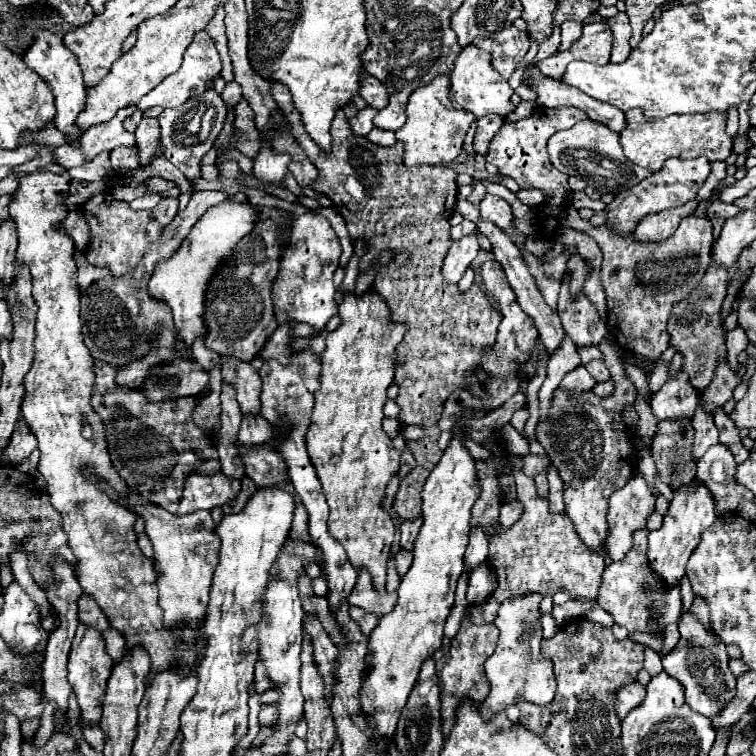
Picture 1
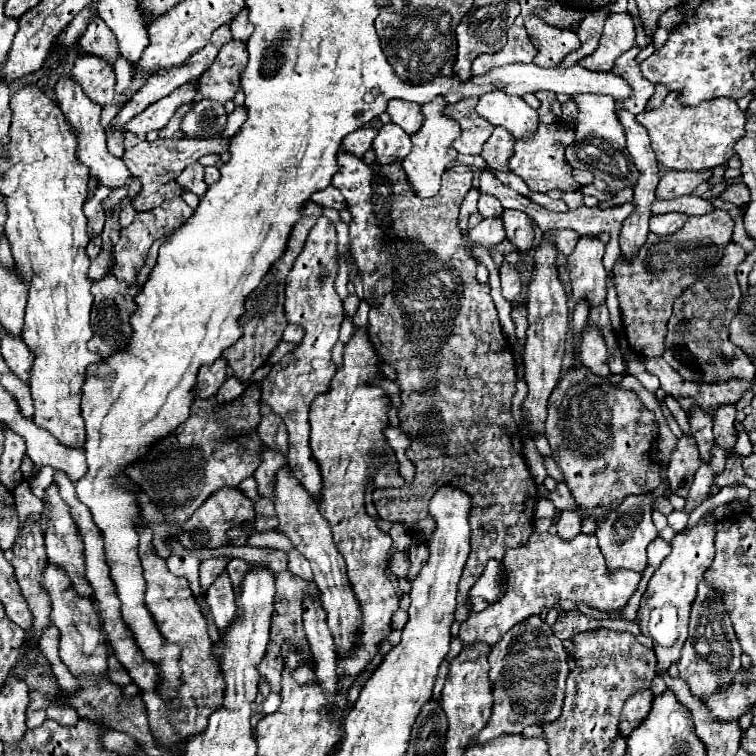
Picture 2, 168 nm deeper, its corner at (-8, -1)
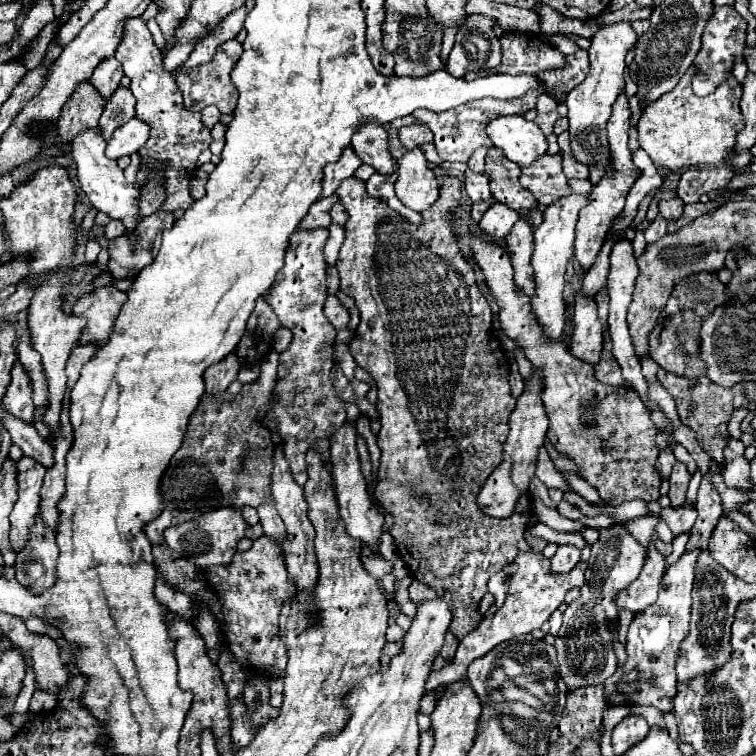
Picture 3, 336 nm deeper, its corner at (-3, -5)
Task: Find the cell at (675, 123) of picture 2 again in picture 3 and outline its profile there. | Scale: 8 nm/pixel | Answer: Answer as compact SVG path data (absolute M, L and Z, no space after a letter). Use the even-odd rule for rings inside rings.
M688 69L674 91L668 91L662 99L648 105L638 121L640 147L650 155L658 169L678 173L682 167L718 165L728 159L734 147L734 137L744 127L738 107L742 87L734 77L724 81L712 95L696 97L690 89L690 75Z

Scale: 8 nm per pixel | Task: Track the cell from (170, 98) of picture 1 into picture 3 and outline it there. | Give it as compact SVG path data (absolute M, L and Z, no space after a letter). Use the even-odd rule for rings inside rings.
M132 117L130 121L120 125L112 133L112 139L108 141L108 147L106 147L106 155L110 159L120 159L122 155L132 155L146 143L148 135L150 135L150 127L146 127L146 123L142 123L138 117Z

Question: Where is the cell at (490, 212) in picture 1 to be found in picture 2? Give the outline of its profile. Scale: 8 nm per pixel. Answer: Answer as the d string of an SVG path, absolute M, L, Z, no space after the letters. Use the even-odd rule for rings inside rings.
M505 209L503 221L505 221L507 239L517 247L517 251L521 255L527 255L529 249L533 247L533 239L535 239L531 219L527 219L527 215L523 215L523 211L507 211Z

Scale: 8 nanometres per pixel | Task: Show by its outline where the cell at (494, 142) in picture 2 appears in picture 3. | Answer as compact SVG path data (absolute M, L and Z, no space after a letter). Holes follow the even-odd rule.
M490 147L486 153L486 173L490 177L490 191L496 201L506 203L518 213L526 213L538 205L534 195L518 183L520 167L510 163L510 159L506 159L498 147Z

